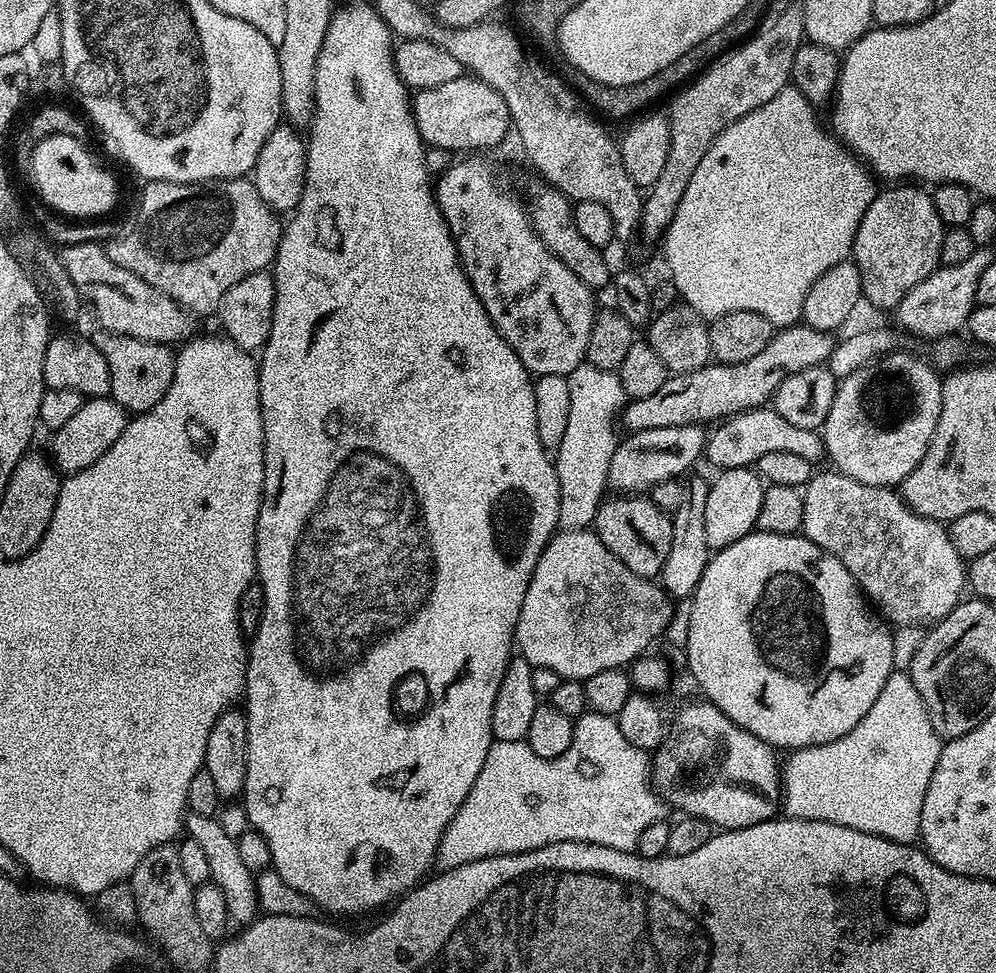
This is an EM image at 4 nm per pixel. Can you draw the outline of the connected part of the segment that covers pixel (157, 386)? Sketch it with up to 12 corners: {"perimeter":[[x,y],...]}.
{"perimeter":[[103,330],[90,337],[109,366],[111,399],[149,412],[170,390],[169,345]]}

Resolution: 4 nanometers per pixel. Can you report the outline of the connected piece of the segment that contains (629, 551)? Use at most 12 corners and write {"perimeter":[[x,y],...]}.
{"perimeter":[[640,494],[605,499],[600,541],[636,576],[659,577],[672,518]]}

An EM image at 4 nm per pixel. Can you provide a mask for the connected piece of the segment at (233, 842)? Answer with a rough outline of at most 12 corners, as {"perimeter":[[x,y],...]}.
{"perimeter":[[189,811],[187,835],[206,853],[229,921],[257,919],[256,876],[216,816]]}

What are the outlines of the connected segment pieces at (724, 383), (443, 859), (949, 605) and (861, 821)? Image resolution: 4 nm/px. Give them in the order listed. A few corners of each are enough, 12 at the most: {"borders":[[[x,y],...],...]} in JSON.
{"borders":[[[781,328],[754,358],[669,375],[631,401],[629,433],[720,422],[765,407],[833,337]],[[615,716],[570,750],[493,742],[436,864],[558,842],[630,852],[665,819]],[[835,470],[803,535],[889,625],[954,610],[966,561],[899,491]],[[911,675],[783,761],[783,811],[920,835],[942,737]]]}

